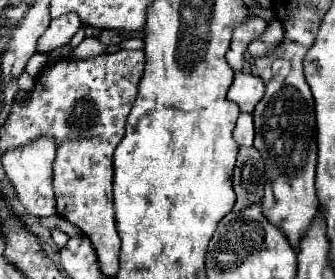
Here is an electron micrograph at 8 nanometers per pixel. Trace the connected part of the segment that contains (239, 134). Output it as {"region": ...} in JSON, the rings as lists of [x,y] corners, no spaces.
{"region":[[[240,114],[238,122],[234,126],[234,140],[240,146],[250,146],[254,140],[254,124],[252,124],[252,114]]]}

